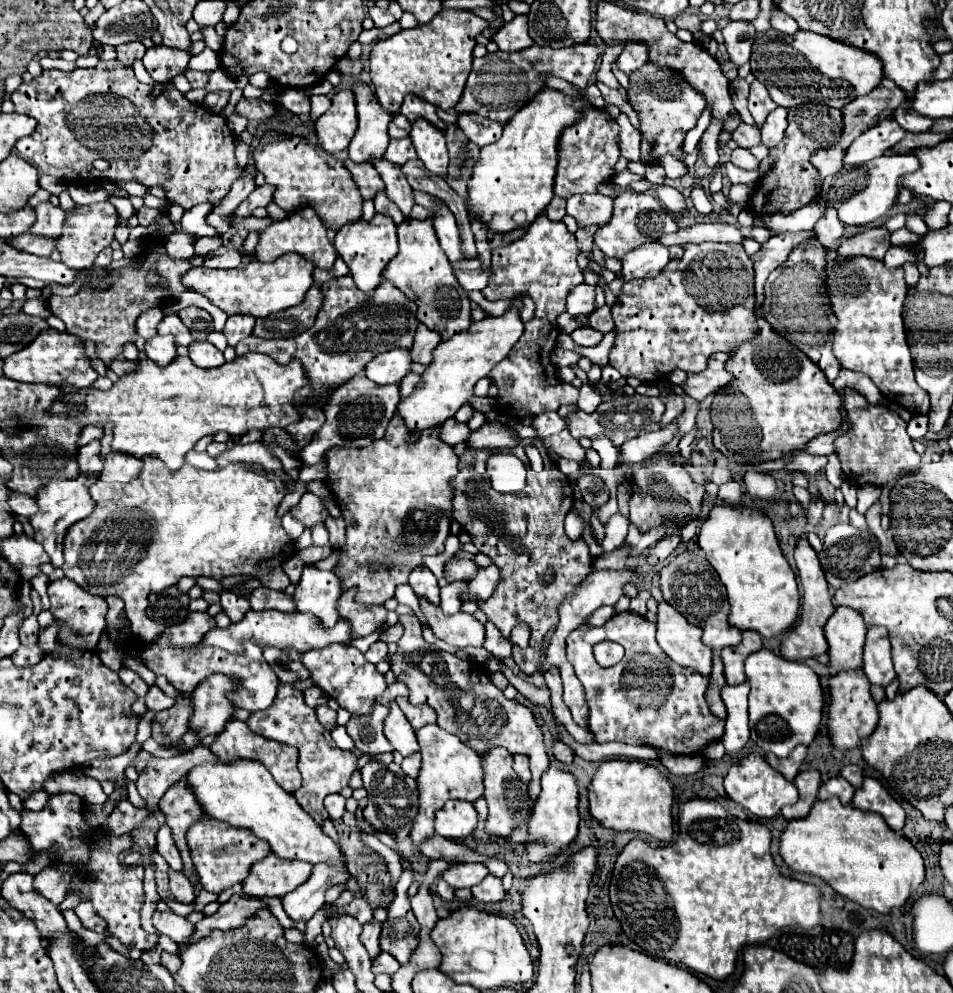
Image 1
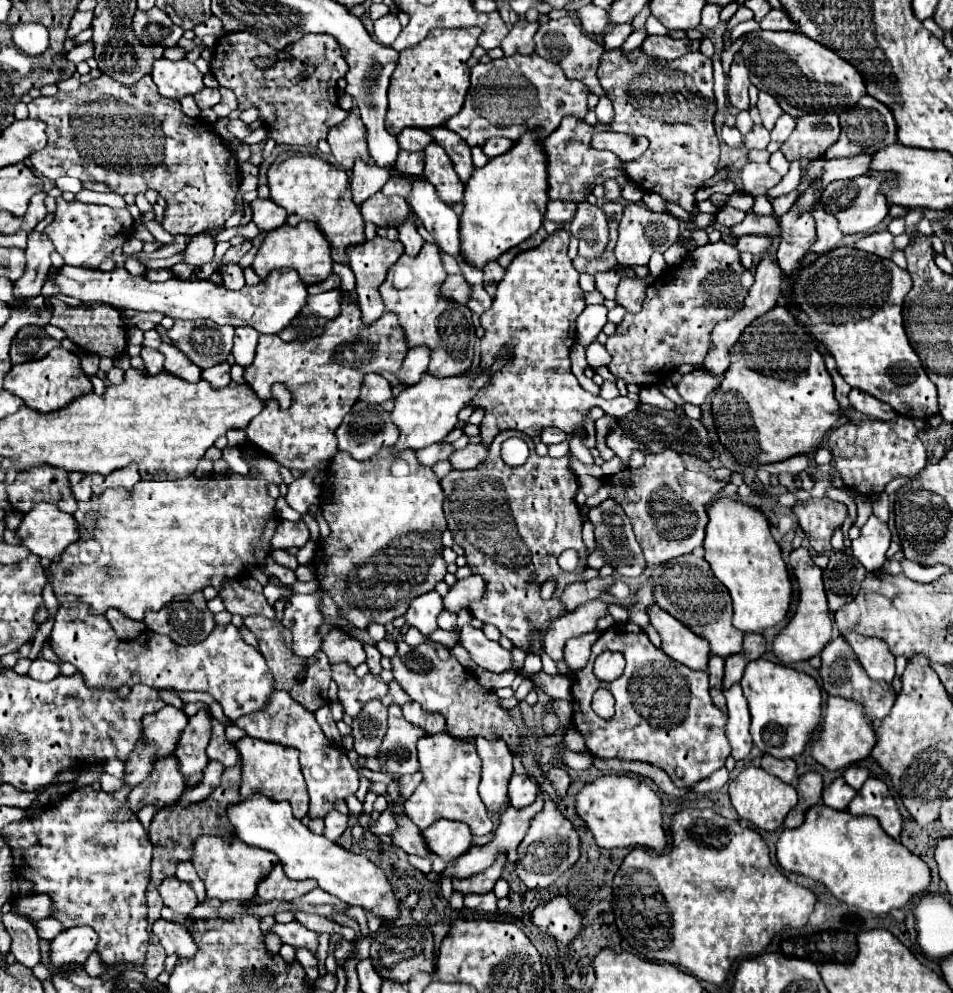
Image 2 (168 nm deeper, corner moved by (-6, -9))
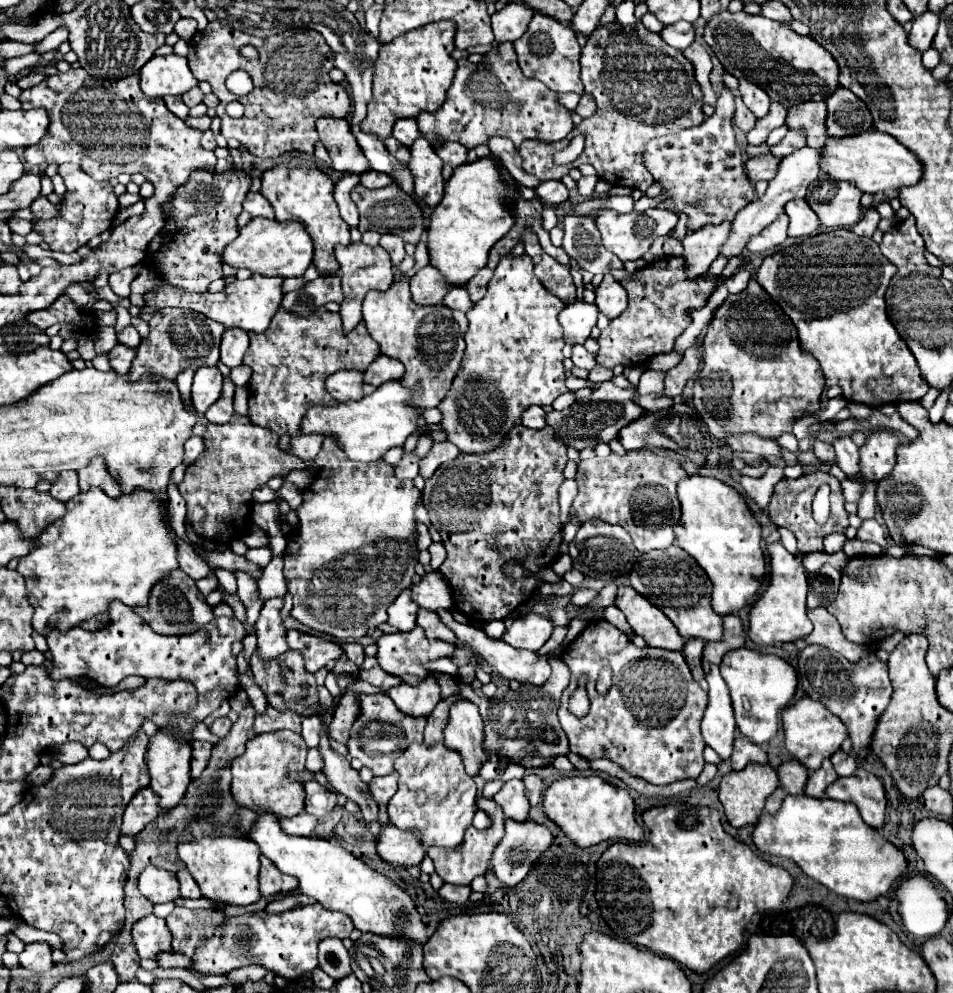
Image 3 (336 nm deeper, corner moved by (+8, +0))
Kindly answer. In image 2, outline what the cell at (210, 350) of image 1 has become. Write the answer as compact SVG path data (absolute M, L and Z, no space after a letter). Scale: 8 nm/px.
M222 361L222 363L216 363L214 367L204 369L202 379L206 379L212 387L226 387L230 383L230 365L228 365L228 361Z

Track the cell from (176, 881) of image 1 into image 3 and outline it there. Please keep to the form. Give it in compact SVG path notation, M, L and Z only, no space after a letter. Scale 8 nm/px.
M148 866L140 874L138 886L140 886L142 896L152 900L154 904L174 902L176 898L180 898L176 874L172 874L168 870L162 870L162 868L156 868L156 866Z

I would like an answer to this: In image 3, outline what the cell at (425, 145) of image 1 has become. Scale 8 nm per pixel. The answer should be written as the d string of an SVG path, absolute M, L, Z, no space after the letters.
M418 138L410 146L410 154L408 170L414 178L414 194L426 206L434 208L444 196L442 160L424 138Z

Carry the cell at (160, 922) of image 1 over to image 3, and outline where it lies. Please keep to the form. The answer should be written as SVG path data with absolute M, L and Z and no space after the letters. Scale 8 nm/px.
M154 914L136 922L132 928L132 940L140 958L156 958L160 952L172 952L172 936L168 932L166 920Z

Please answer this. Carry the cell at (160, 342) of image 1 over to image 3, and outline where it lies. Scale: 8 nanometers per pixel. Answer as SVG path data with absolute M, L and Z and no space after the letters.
M114 346L110 352L108 352L108 362L110 362L110 368L116 372L116 374L126 374L130 370L130 364L132 364L132 358L134 358L134 350L128 348L128 346Z

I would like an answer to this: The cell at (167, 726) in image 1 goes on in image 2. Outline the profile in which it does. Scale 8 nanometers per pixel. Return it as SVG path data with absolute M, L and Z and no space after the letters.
M170 753L166 757L158 757L148 781L140 783L138 787L134 787L130 791L128 807L132 813L136 813L140 807L144 807L148 803L158 809L170 807L178 799L178 793L182 793L182 789L184 789L182 783L184 783L184 779L180 773L178 757L174 753Z

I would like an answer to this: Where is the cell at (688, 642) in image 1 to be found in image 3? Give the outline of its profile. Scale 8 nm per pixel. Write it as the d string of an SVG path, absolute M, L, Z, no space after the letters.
M620 586L614 600L632 626L634 634L642 636L648 646L664 650L682 650L684 638L676 632L676 626L644 596L640 596L630 586Z

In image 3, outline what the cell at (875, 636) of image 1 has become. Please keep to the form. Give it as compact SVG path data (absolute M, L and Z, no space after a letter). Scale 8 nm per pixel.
M826 608L808 610L808 618L814 624L814 630L804 638L806 644L818 644L828 650L834 650L850 662L858 662L862 654L870 652L866 646L848 642L840 630L840 622Z

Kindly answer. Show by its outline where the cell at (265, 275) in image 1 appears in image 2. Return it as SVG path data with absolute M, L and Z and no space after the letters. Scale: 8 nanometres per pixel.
M64 265L56 273L48 273L54 287L78 299L80 303L108 303L118 309L136 309L136 311L160 311L174 319L190 319L190 321L214 321L216 325L248 325L258 333L278 333L284 329L306 305L306 283L294 269L274 269L266 279L258 285L244 285L238 291L228 289L226 285L216 285L212 281L180 281L168 279L164 283L148 281L146 277L136 277L128 273L124 267L104 273L100 269L82 269Z

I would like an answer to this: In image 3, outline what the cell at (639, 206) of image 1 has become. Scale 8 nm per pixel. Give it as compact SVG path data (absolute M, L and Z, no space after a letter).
M652 208L652 210L646 210L646 212L628 212L628 214L620 214L616 210L598 210L596 212L596 228L600 230L602 234L602 244L606 250L610 250L612 254L616 254L622 262L626 260L638 260L642 258L650 244L654 242L654 238L658 236L666 236L678 222L678 216L664 210L664 208Z

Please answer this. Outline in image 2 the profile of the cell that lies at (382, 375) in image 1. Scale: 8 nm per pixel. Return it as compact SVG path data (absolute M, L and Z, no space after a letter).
M370 373L364 377L364 385L360 391L360 401L370 401L370 403L384 403L392 397L392 389L390 383L378 375L378 373Z

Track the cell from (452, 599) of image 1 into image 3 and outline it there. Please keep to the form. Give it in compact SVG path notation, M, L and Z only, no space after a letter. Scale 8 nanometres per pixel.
M418 610L416 624L424 630L424 634L428 638L436 638L436 640L444 640L444 642L456 642L456 636L452 634L452 630L448 630L444 624L440 624L436 612Z

